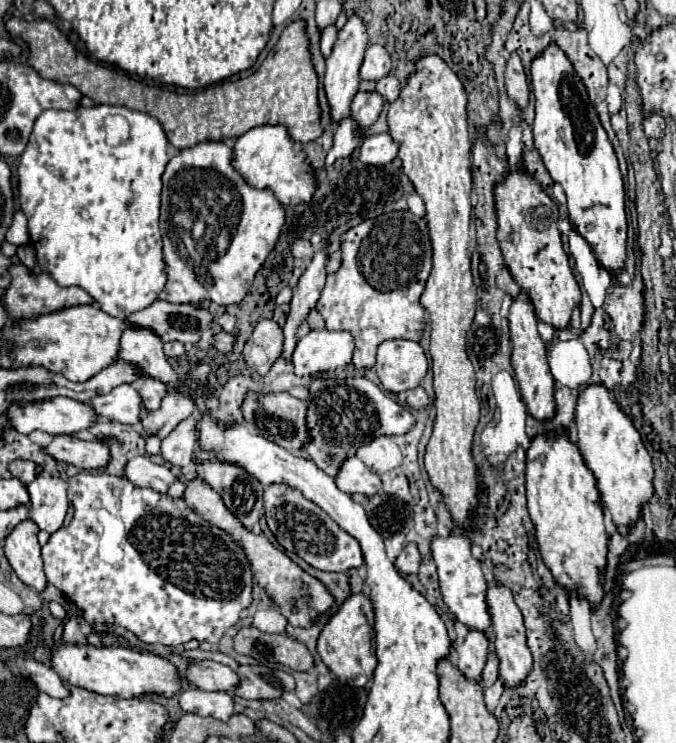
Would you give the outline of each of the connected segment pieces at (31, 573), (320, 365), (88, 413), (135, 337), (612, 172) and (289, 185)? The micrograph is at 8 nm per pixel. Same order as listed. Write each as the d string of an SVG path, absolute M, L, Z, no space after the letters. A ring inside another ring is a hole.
M23 520L15 530L5 538L5 556L17 576L31 586L33 590L41 592L47 584L41 560L41 546L37 542L37 524L33 520Z
M311 330L303 336L293 352L297 376L335 370L347 366L353 358L353 334L345 330Z
M61 396L45 402L27 402L27 404L13 402L13 406L9 406L5 416L9 424L21 434L31 434L33 430L41 430L47 434L73 436L89 428L97 420L91 406Z
M127 326L121 336L117 358L133 366L141 366L141 376L157 378L165 382L169 390L179 390L185 386L185 380L167 362L163 354L163 342L151 330Z
M551 44L531 66L531 88L535 94L533 138L545 168L553 182L561 184L567 196L571 226L591 246L597 262L617 274L625 268L627 258L627 220L625 188L617 166L615 150L589 104L585 86L577 78L571 62L555 44Z
M281 124L257 126L243 134L233 146L235 160L233 166L245 176L245 180L255 188L271 188L277 200L285 206L289 204L307 204L311 202L317 190L317 178L313 174L311 164L307 162L307 154L297 142L291 138L289 130Z

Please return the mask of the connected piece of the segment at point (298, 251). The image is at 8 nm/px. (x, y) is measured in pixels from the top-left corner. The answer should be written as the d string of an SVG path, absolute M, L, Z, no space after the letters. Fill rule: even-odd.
M295 240L293 244L293 256L297 260L303 260L303 262L309 262L311 256L313 256L313 246L309 240Z

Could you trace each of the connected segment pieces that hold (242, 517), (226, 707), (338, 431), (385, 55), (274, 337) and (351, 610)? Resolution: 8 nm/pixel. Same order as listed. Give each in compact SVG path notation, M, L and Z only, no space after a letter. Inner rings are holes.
M209 460L203 468L203 480L219 492L227 510L251 530L263 514L263 486L243 468L227 462Z
M193 688L193 690L181 692L179 706L183 708L183 712L227 720L233 714L233 696L225 692L205 692L205 690Z
M311 376L309 384L309 408L307 408L307 426L309 442L301 448L309 460L313 460L329 476L337 476L341 462L355 456L355 452L369 444L377 436L403 436L415 426L413 414L389 398L381 388L367 380L365 376L355 378L325 378Z
M369 44L365 50L365 60L361 66L361 78L363 80L379 80L383 78L393 66L391 54L381 44Z
M263 318L257 322L243 348L243 356L251 372L257 372L261 376L269 372L273 362L281 356L281 338L283 330L275 320Z
M351 594L339 610L327 620L323 626L319 640L317 640L317 652L325 666L343 682L349 686L363 688L367 680L373 676L373 670L377 666L377 656L373 650L373 626L369 618L373 616L373 604L365 594Z

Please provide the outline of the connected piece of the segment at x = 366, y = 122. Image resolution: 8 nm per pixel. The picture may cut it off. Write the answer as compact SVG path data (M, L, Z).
M375 90L357 92L351 102L351 118L355 118L361 128L369 128L377 120L377 116L383 108L383 102L385 102L385 98L381 98L381 94L377 94Z

